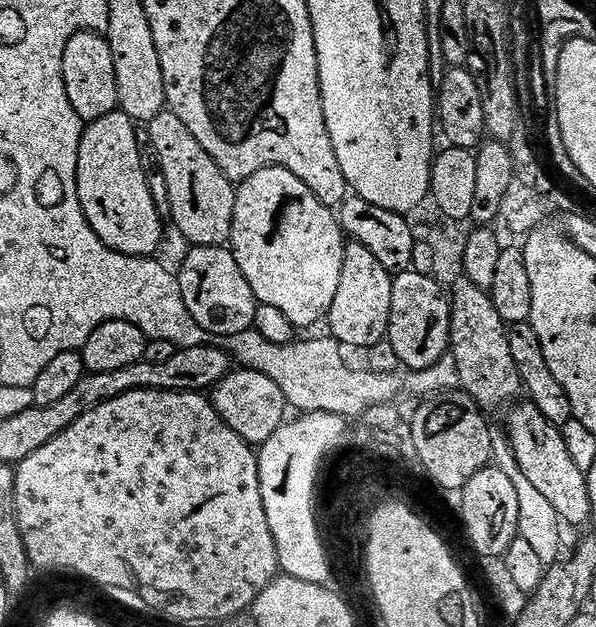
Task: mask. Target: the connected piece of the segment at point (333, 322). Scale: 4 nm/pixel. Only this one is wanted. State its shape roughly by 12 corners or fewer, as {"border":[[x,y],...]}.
{"border":[[350,240],[328,332],[366,351],[386,340],[393,277]]}

